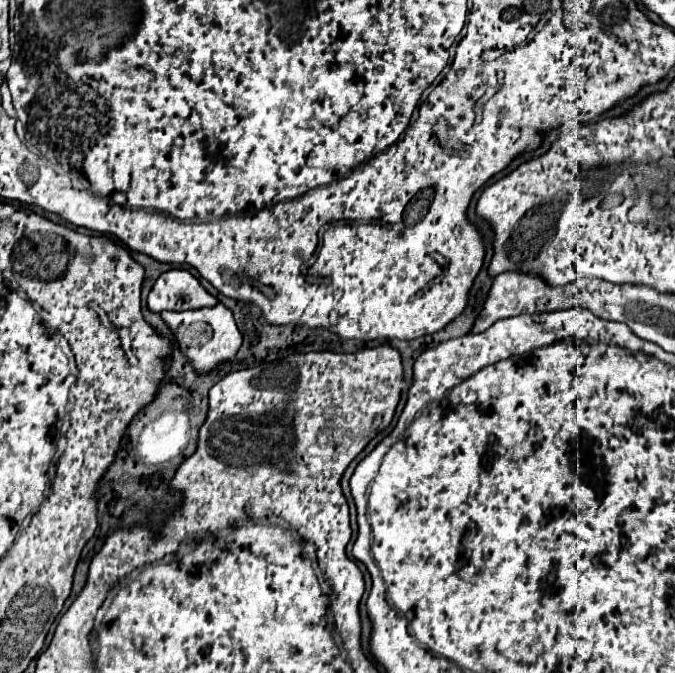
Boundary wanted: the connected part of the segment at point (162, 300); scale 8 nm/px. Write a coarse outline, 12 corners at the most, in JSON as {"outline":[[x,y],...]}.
{"outline":[[168,270],[152,286],[148,308],[198,310],[218,300],[186,270]]}

